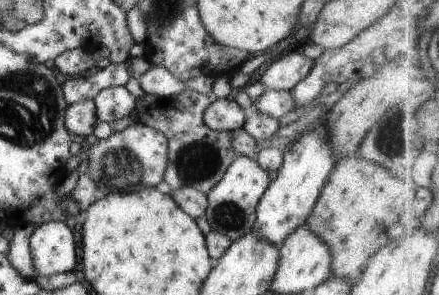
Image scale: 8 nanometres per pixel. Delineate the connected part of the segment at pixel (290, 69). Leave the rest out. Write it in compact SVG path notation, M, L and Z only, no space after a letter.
M289 49L263 72L260 83L265 89L291 90L297 82L301 82L301 78L307 76L313 62L301 52Z

